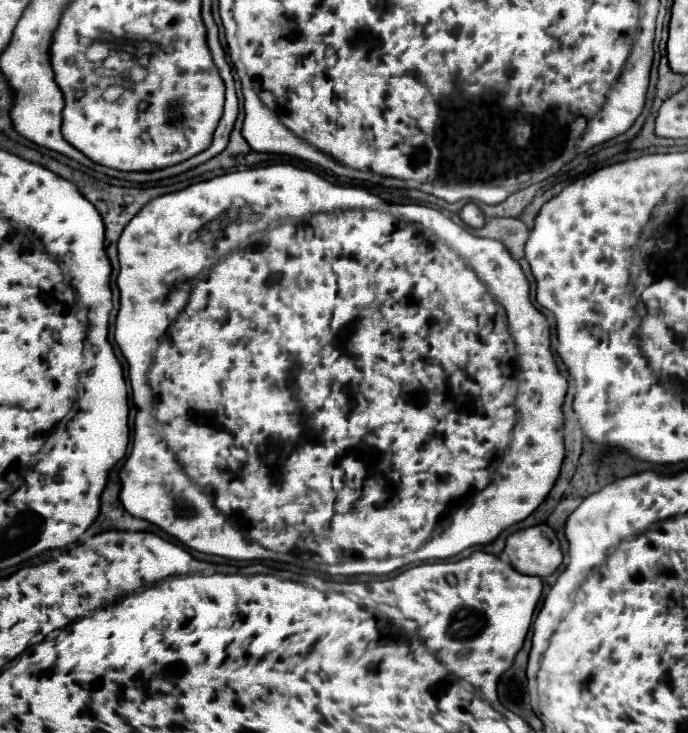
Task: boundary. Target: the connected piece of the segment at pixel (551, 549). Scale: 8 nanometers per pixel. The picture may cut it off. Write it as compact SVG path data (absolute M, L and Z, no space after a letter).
M546 523L512 533L506 539L504 551L516 571L538 577L552 575L564 559L560 551L560 541L554 529Z

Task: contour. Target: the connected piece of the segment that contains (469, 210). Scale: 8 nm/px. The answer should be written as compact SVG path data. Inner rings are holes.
M466 203L460 211L460 219L468 225L468 227L482 227L484 225L484 215L478 209L478 205L474 203Z

